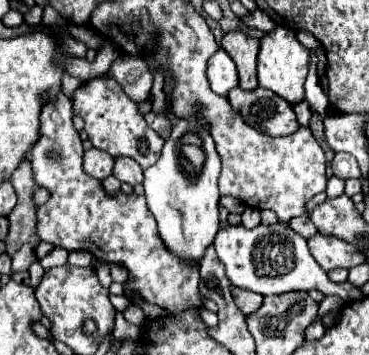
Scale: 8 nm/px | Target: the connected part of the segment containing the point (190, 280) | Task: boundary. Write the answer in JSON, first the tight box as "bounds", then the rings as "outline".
{"bounds":[28,93,202,313],"outline":[[[58,93],[56,103],[46,105],[42,109],[40,115],[40,139],[38,143],[32,147],[32,151],[28,153],[28,159],[32,163],[32,173],[34,173],[34,181],[48,189],[50,199],[38,207],[36,211],[36,233],[40,237],[40,241],[46,241],[54,247],[62,247],[68,251],[88,251],[92,253],[96,259],[106,261],[106,263],[122,263],[128,269],[128,279],[124,283],[124,297],[130,299],[130,303],[134,303],[134,295],[142,297],[148,303],[156,303],[162,309],[166,309],[168,313],[182,313],[186,309],[196,309],[202,305],[202,297],[198,293],[198,271],[186,271],[186,267],[182,267],[182,263],[178,263],[178,259],[170,259],[170,255],[166,255],[166,249],[162,247],[162,243],[158,243],[158,229],[154,223],[154,215],[150,213],[146,204],[144,195],[136,195],[136,193],[108,193],[102,187],[100,179],[90,177],[84,169],[82,169],[82,141],[78,131],[72,125],[72,101],[64,95]]]}

